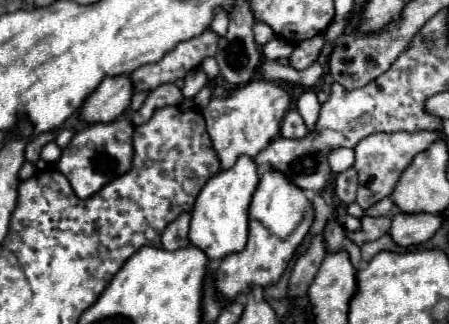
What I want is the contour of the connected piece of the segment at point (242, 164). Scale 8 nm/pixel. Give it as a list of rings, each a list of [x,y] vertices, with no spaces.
[[[240,156],[232,168],[214,174],[198,192],[190,222],[190,242],[204,250],[210,260],[220,260],[246,246],[250,200],[258,180],[256,162],[250,156]]]

